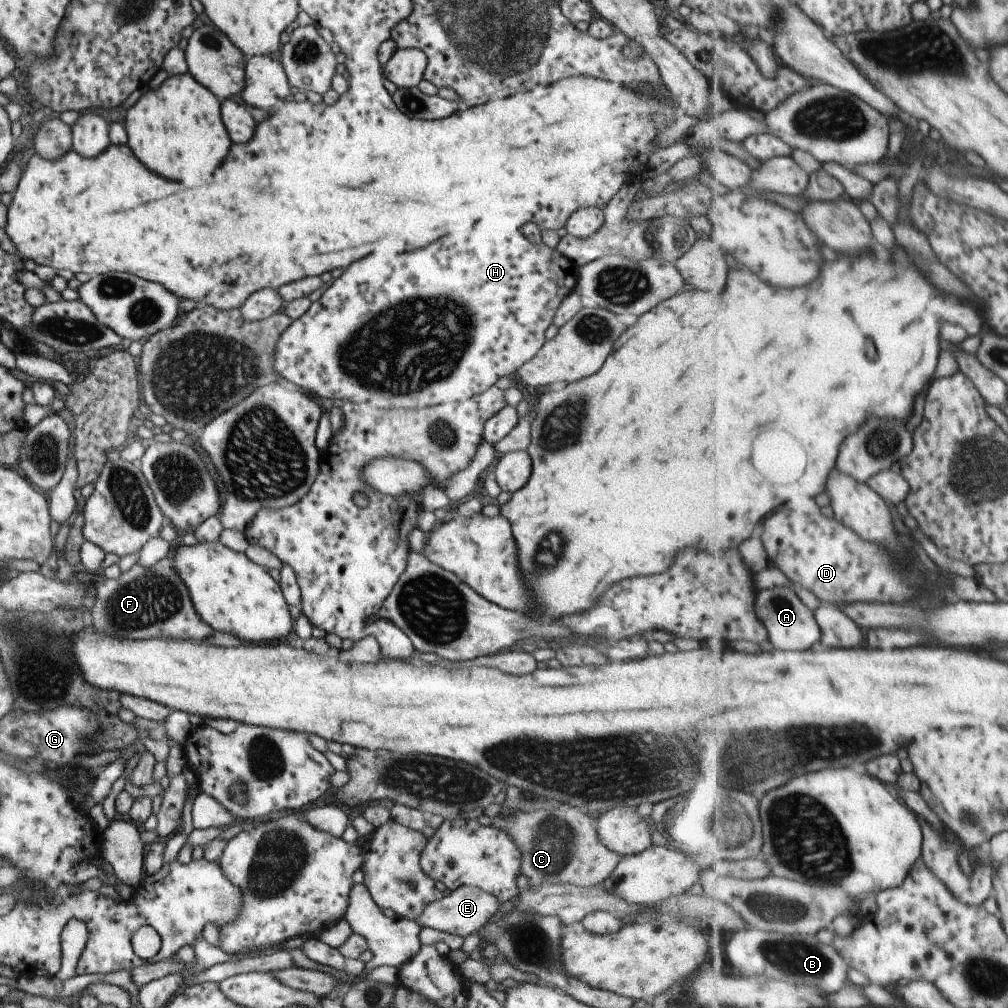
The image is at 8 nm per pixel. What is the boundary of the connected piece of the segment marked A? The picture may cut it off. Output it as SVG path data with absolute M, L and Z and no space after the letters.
M779 586L779 588L759 591L758 616L765 624L769 641L775 648L807 650L822 642L822 628L815 619L815 611L801 602L801 598L795 594L792 587Z

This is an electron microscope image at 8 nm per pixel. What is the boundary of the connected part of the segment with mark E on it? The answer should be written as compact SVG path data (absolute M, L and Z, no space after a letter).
M465 886L451 891L439 901L430 903L415 922L422 928L428 927L465 938L469 934L476 934L500 908L502 905L493 895L473 886Z

